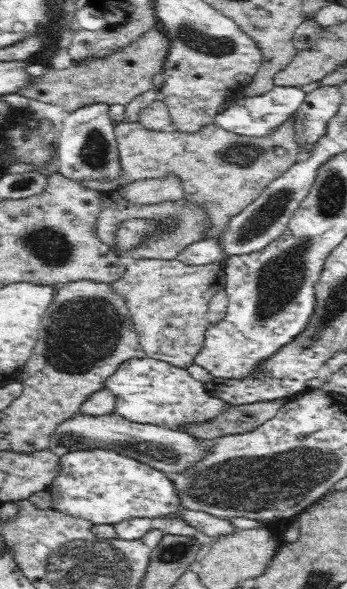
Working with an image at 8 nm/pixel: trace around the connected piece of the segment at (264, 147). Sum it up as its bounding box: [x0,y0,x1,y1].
[79,113,305,237]

